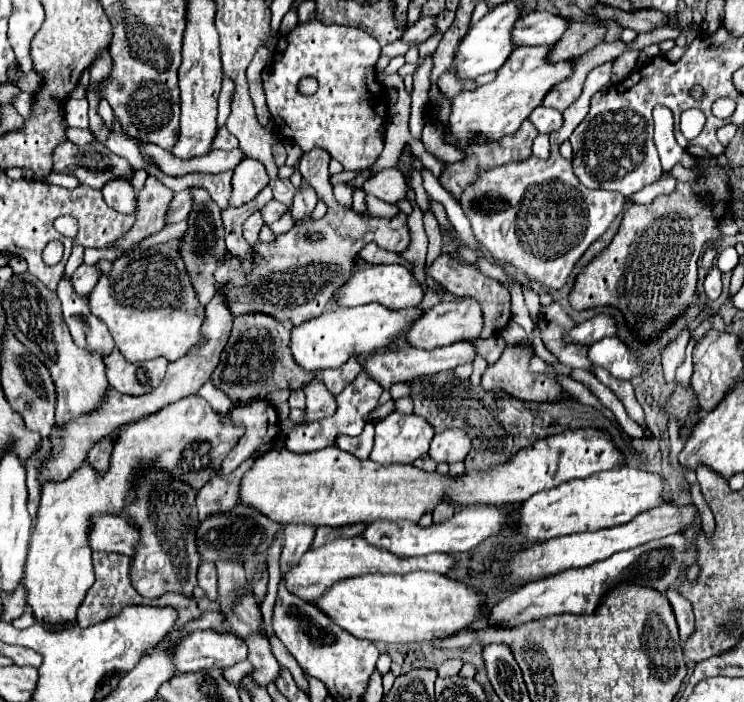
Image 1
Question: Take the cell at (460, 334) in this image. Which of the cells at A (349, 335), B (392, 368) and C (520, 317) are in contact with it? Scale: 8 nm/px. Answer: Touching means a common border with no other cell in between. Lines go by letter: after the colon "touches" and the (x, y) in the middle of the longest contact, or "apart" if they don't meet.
A: touches (414, 323)
B: touches (438, 347)
C: apart

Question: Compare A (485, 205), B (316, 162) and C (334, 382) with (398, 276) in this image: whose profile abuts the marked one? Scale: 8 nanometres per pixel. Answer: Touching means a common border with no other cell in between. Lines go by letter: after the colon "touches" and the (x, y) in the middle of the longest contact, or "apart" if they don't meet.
A: apart
B: touches (342, 286)
C: apart

